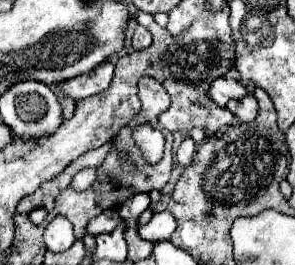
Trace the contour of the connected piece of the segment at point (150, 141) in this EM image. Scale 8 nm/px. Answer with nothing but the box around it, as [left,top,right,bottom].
[135,124,165,164]

